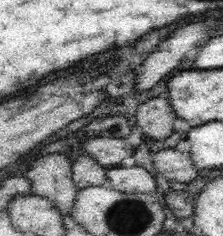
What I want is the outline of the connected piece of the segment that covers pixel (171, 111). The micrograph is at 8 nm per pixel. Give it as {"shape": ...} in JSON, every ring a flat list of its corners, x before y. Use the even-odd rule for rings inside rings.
{"shape":[[157,95,139,106,133,124,137,125,145,136,164,141,173,132,173,123,177,118,177,111,171,105,169,96]]}

